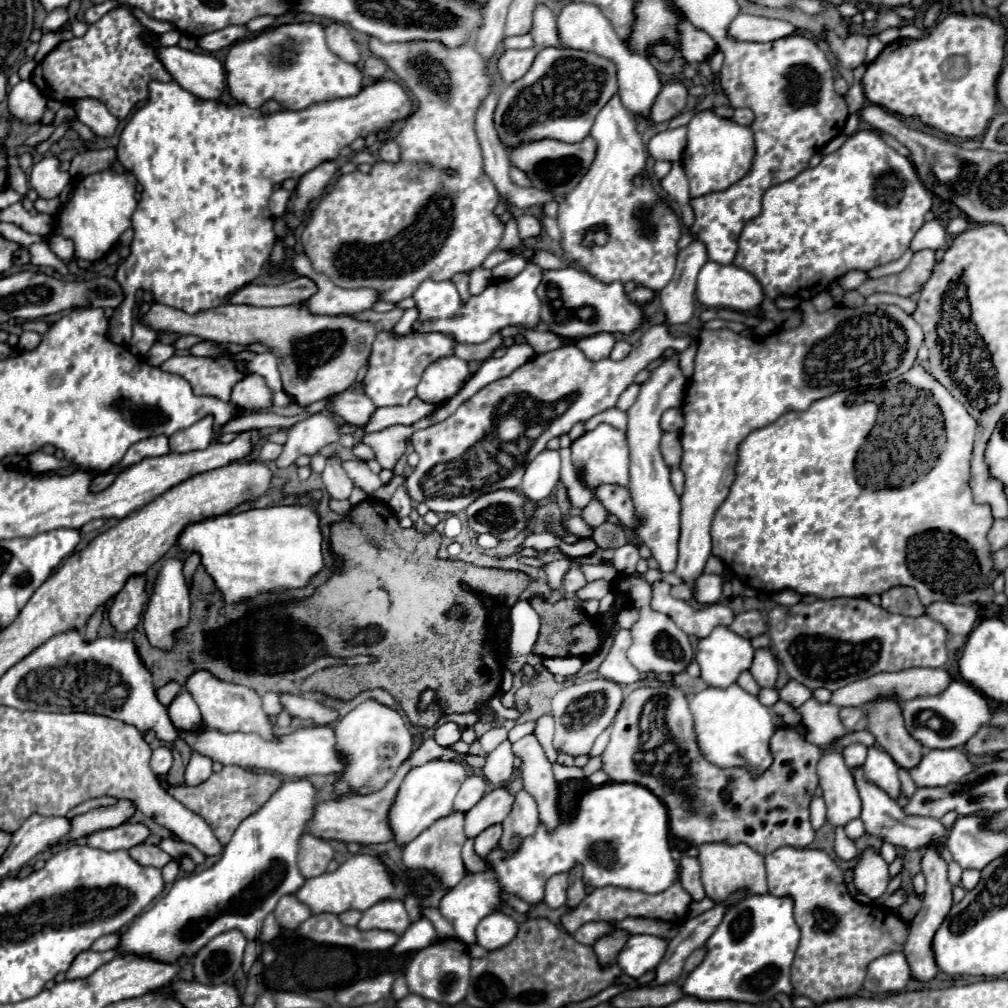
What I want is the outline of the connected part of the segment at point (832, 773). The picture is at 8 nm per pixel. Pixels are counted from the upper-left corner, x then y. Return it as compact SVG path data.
M826 745L824 749L828 751L818 761L818 777L828 807L828 821L834 827L844 827L848 821L860 817L862 801L852 771L844 763L842 747Z

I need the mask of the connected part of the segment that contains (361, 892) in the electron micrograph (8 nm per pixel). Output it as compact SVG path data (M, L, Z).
M352 855L344 865L340 865L334 873L324 873L320 877L312 877L304 883L304 887L300 891L296 891L298 899L302 903L306 903L312 913L334 913L340 915L348 909L358 909L358 911L366 911L368 907L372 907L378 901L384 899L404 899L410 891L426 895L428 891L424 887L408 887L400 877L396 877L396 883L392 881L392 877L386 871L386 865L378 859L378 857L370 857L370 855Z

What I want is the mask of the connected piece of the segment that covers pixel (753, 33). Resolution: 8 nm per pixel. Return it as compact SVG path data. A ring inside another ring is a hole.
M740 13L730 25L728 35L736 41L754 41L754 43L768 43L782 37L788 37L796 31L792 23L778 21L778 19L766 19L756 15L744 15Z

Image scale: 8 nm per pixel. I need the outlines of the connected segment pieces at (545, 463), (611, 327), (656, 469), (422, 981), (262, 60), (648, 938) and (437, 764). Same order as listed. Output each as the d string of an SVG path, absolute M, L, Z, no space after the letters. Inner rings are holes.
M542 451L528 467L522 479L522 493L530 501L546 499L560 479L560 453L558 451Z
M572 265L564 269L546 269L542 273L544 277L536 289L542 303L540 319L562 339L588 337L596 333L632 333L640 327L642 311L624 295L624 285L604 285Z
M678 355L666 357L656 369L650 371L646 383L640 385L636 403L628 409L628 445L630 445L630 493L636 513L642 517L640 527L634 531L660 565L660 571L670 573L676 567L678 539L680 539L680 497L670 483L670 469L660 455L660 417L670 407L680 407L686 393L686 379L680 371Z
M440 939L424 949L420 949L410 965L404 971L408 991L422 995L426 999L438 1001L442 1005L456 1005L464 1001L466 991L468 991L468 981L470 981L470 955L468 947L460 939Z
M292 23L292 25L280 25L266 29L258 33L252 39L238 41L226 55L226 73L228 73L228 87L236 101L262 107L268 99L278 101L286 109L306 109L312 103L320 101L332 101L340 97L354 97L362 91L362 73L350 65L344 63L340 57L336 57L324 39L324 27L320 23Z
M630 935L624 949L616 957L616 965L630 977L638 979L646 971L658 967L666 953L668 941L654 935Z
M434 759L434 761L428 761L416 769L412 769L404 777L404 781L396 793L396 799L392 803L392 809L388 811L388 825L392 829L394 843L398 847L404 847L410 841L414 841L424 829L428 829L434 821L450 815L454 811L454 807L452 807L454 797L456 797L460 785L464 783L464 779L466 779L466 769L464 769L464 765L460 765L456 761Z

